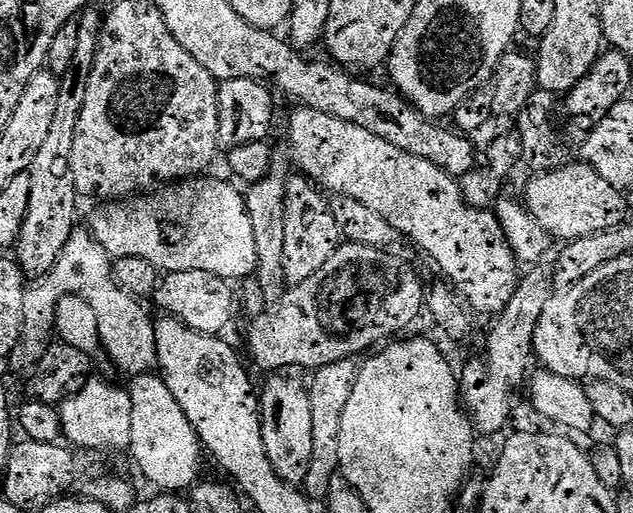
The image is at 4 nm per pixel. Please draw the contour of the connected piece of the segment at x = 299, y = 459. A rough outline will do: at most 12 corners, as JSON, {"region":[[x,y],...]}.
{"region":[[272,378],[260,429],[276,477],[303,485],[312,457],[308,389]]}

